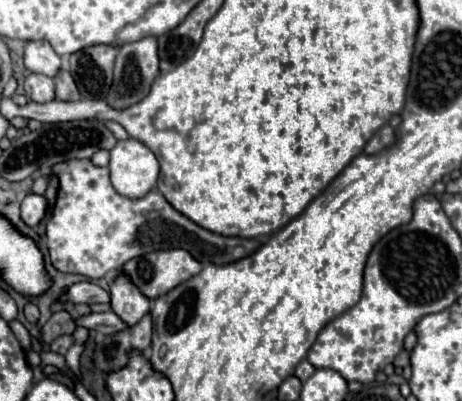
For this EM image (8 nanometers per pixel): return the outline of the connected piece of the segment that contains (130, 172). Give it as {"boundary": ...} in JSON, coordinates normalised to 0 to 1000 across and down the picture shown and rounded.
{"boundary":[[[264,349],[238,379],[238,444],[255,484],[307,494],[338,469],[346,409],[338,389],[299,349]]]}

